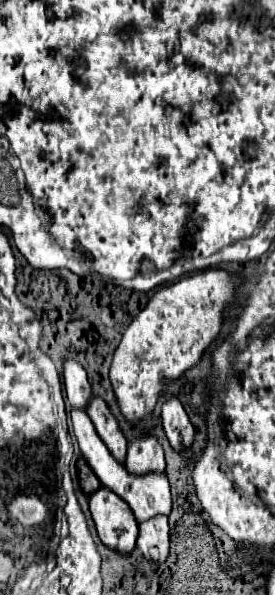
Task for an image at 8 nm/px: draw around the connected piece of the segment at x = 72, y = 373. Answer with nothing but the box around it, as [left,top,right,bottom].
[63,360,91,410]

